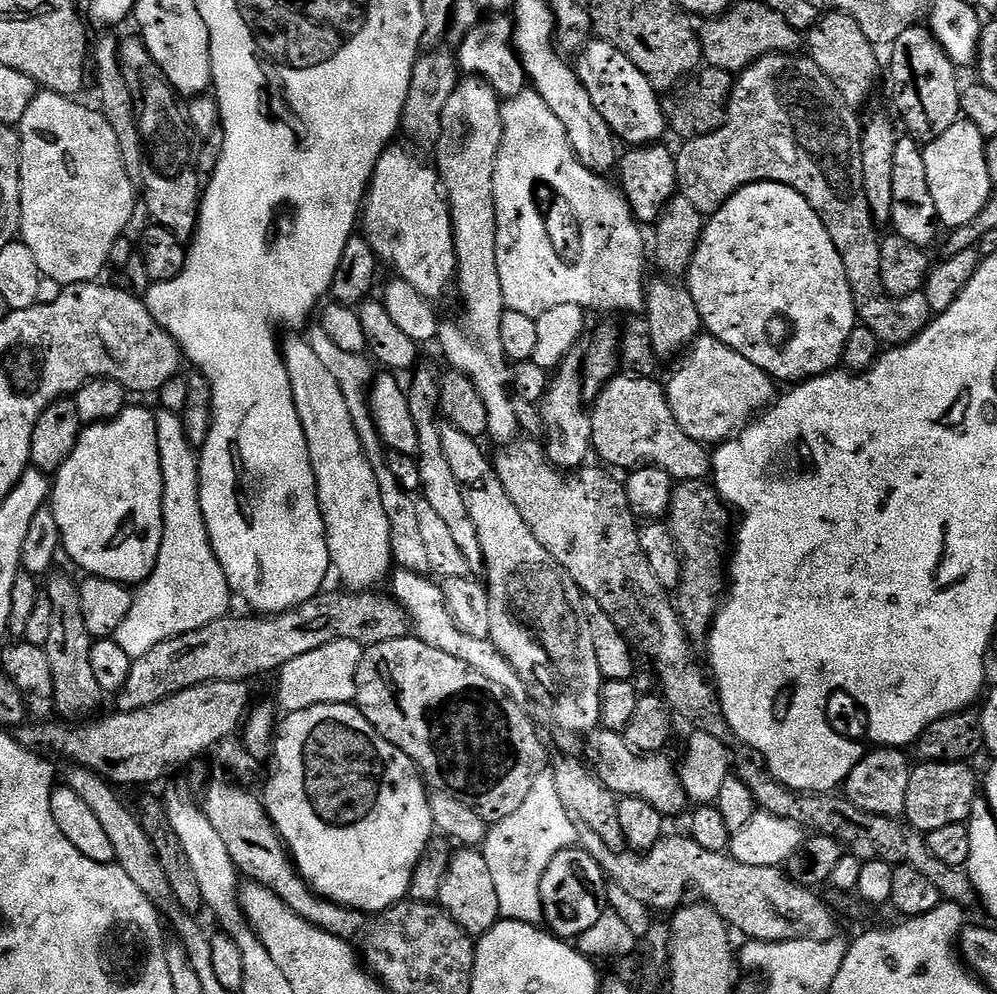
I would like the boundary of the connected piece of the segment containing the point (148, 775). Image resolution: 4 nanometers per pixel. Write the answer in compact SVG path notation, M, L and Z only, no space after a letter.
M215 680L202 686L190 686L190 690L182 690L142 710L113 711L113 716L97 724L86 722L73 726L68 722L25 722L15 729L14 735L26 750L45 758L65 756L72 760L68 762L81 768L91 768L113 785L152 784L167 772L190 763L207 748L208 751L215 749L226 737L235 736L241 731L253 703L248 686L239 680Z

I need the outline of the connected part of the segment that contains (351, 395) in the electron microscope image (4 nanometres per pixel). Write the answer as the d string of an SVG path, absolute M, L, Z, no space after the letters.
M313 326L306 332L308 345L314 350L314 355L326 365L326 371L338 382L343 396L346 398L346 406L350 409L350 419L354 421L354 430L358 430L358 438L362 442L362 450L374 468L374 478L378 482L378 490L382 494L382 507L386 510L386 518L390 518L390 542L392 543L392 558L397 569L405 572L427 573L430 569L430 558L426 551L424 539L418 522L418 510L413 493L402 490L398 486L394 474L386 464L386 449L384 442L380 438L380 432L376 429L376 423L372 417L372 405L370 403L370 393L374 379L374 364L367 355L346 354L326 334L326 330L319 326Z

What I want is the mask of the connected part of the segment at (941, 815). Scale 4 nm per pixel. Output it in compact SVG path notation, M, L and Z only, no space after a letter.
M920 762L910 774L910 790L906 790L904 816L907 823L922 833L939 830L941 826L954 826L967 821L974 802L978 799L978 776L968 762Z

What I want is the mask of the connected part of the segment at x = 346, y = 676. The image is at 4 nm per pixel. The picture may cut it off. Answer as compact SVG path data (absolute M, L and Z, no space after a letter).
M339 640L318 646L318 650L310 650L310 654L294 658L294 662L286 662L278 673L280 686L276 690L275 703L281 709L284 707L285 713L310 710L310 706L323 704L352 704L356 698L358 666L363 656L361 644L353 640Z

